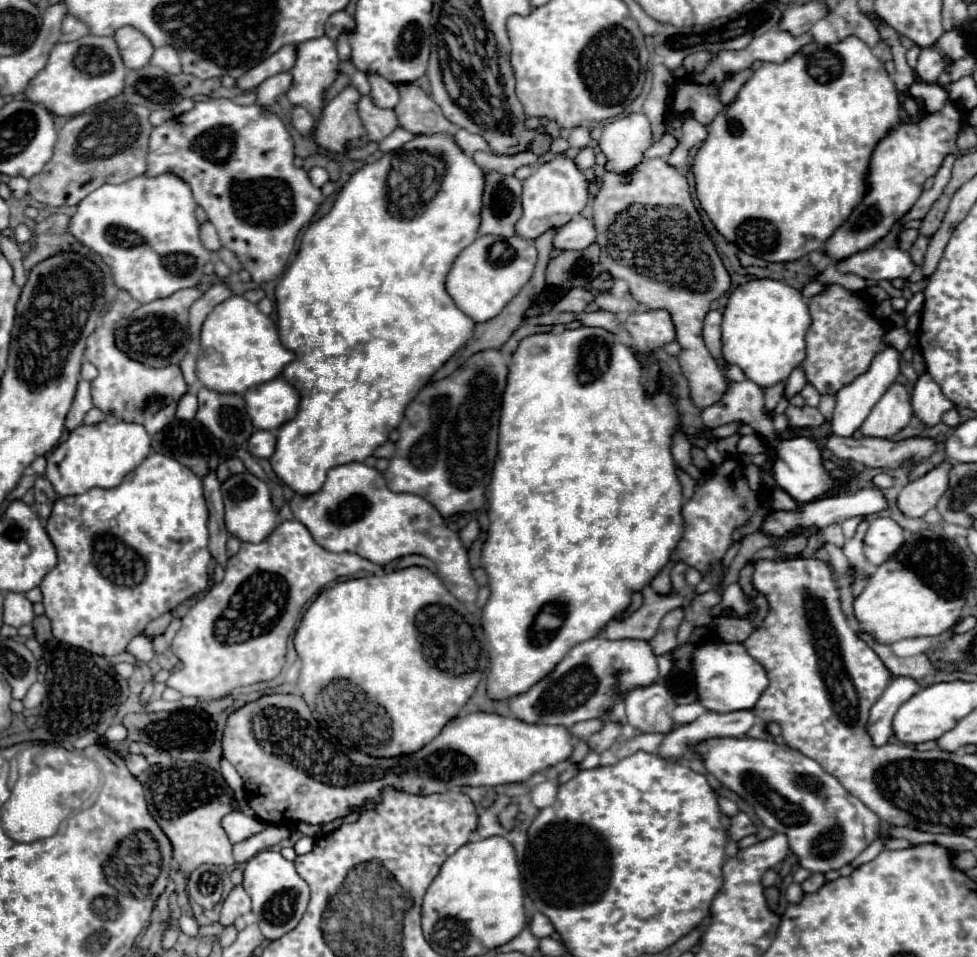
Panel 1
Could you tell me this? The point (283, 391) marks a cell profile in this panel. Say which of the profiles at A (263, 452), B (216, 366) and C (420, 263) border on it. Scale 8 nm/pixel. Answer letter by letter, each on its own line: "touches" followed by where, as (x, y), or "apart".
A: touches (265, 429)
B: touches (261, 384)
C: touches (298, 402)

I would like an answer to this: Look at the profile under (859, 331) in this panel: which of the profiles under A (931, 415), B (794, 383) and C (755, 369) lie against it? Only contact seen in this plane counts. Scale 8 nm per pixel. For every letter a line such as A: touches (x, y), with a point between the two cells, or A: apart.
A: apart
B: touches (804, 374)
C: touches (806, 332)

